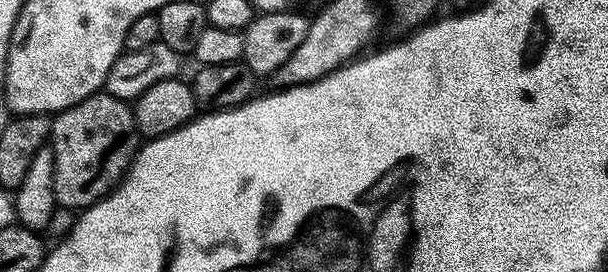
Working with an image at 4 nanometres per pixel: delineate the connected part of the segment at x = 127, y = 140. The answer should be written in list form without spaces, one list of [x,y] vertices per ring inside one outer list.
[[[100,92],[51,118],[49,145],[53,152],[55,201],[62,209],[82,212],[123,181],[141,145],[141,135],[135,126],[134,109],[124,99]]]

